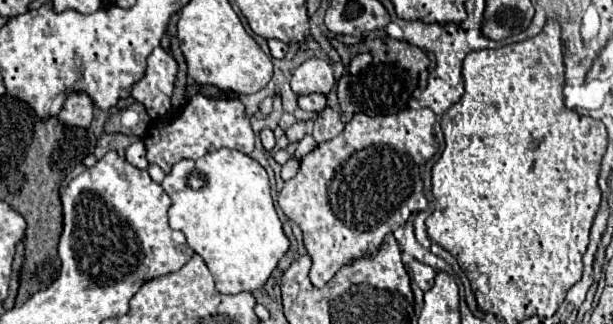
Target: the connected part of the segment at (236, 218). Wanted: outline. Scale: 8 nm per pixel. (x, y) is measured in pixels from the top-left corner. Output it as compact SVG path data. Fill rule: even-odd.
M221 149L197 161L183 159L165 175L161 187L173 199L169 225L185 233L189 247L203 257L219 293L255 291L265 285L289 249L277 217L267 171L241 151Z

